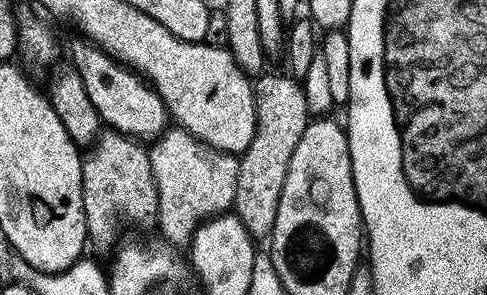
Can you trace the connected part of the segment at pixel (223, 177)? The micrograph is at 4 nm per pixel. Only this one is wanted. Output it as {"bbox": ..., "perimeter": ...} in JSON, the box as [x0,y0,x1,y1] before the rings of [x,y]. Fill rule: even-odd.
{"bbox":[149,128,239,247],"perimeter":[[[167,128],[149,147],[152,176],[158,189],[156,223],[174,246],[185,247],[207,218],[227,213],[239,193],[236,188],[238,158],[205,146],[181,128]]]}

